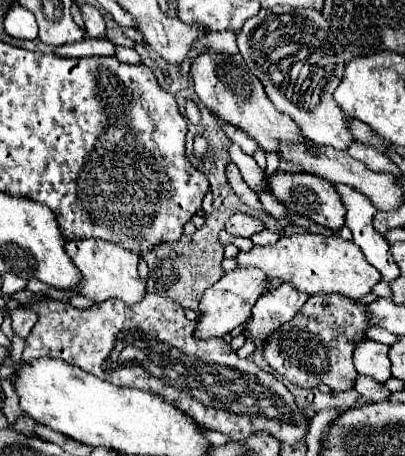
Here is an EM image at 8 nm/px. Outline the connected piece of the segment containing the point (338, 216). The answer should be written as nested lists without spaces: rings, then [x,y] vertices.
[[[277,170],[275,174],[267,176],[265,186],[269,188],[269,192],[287,208],[291,208],[293,212],[297,212],[303,218],[309,218],[315,224],[327,226],[331,230],[339,230],[345,224],[345,208],[343,202],[339,198],[339,194],[335,192],[333,184],[323,180],[321,176],[315,174],[307,174],[307,172],[281,172]]]

